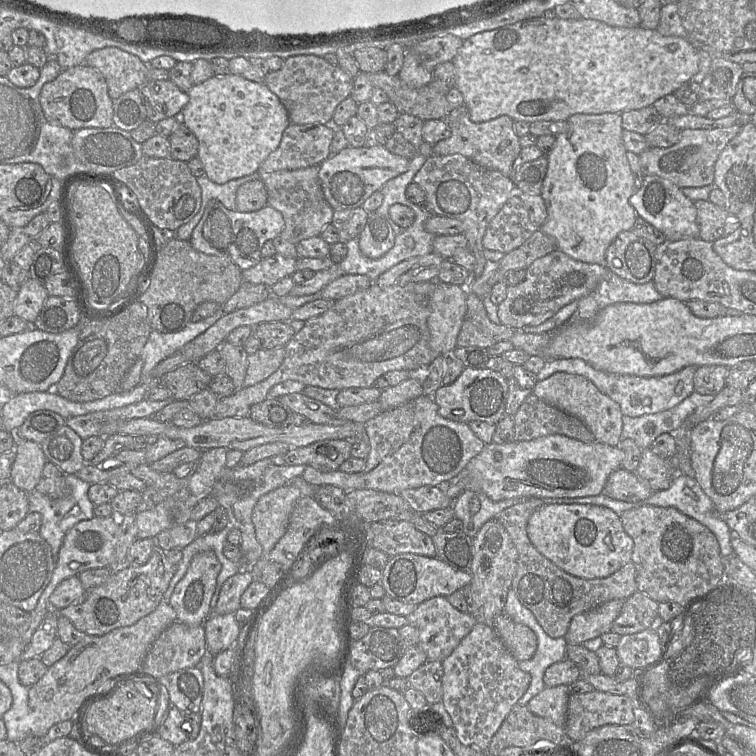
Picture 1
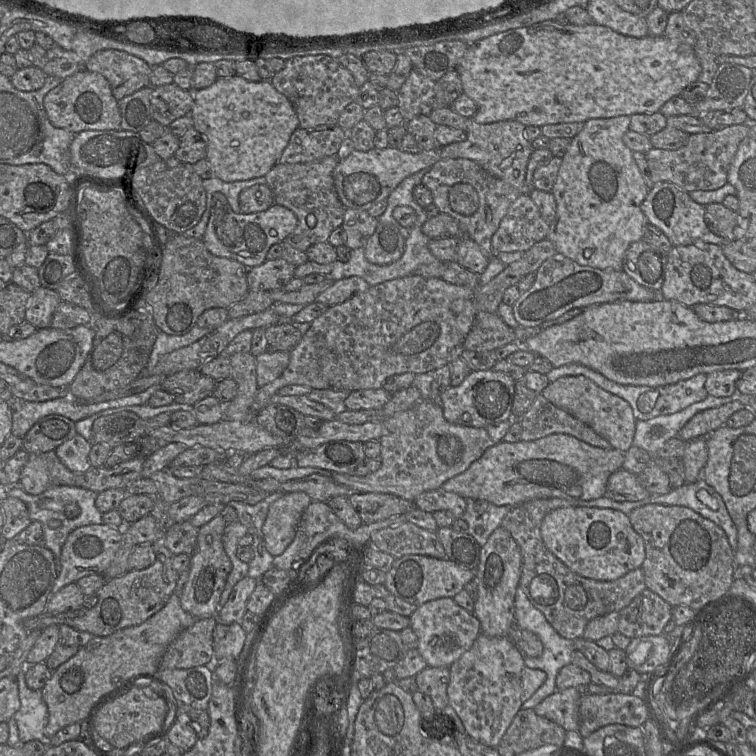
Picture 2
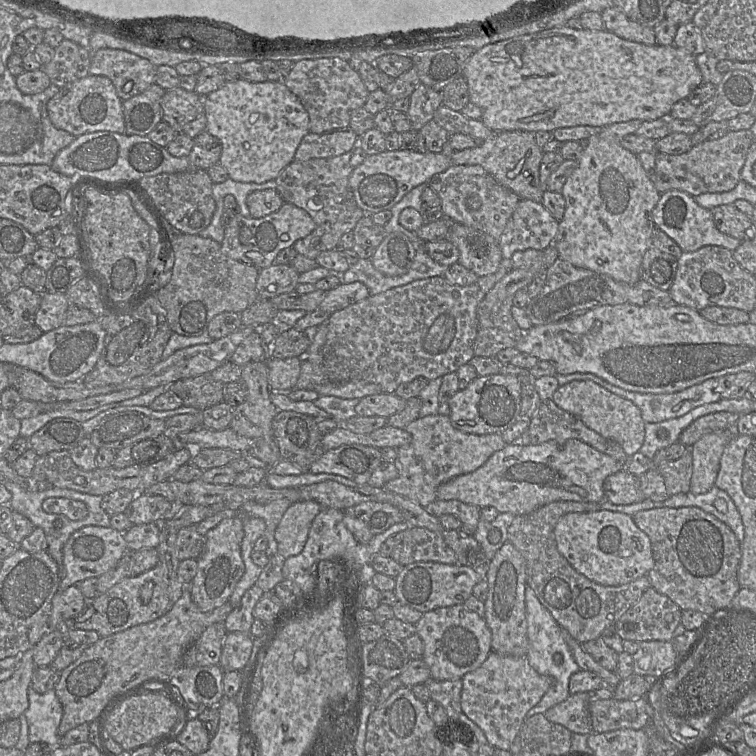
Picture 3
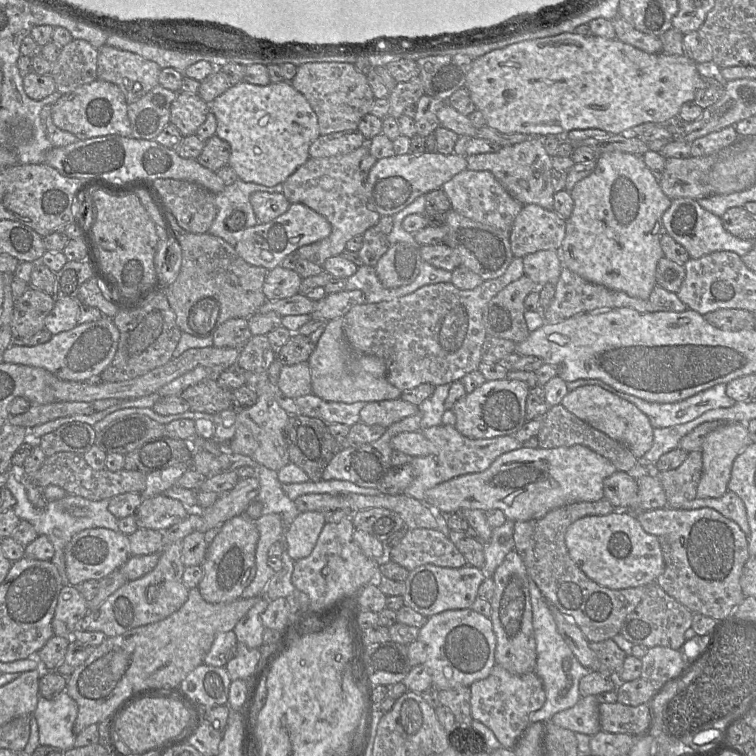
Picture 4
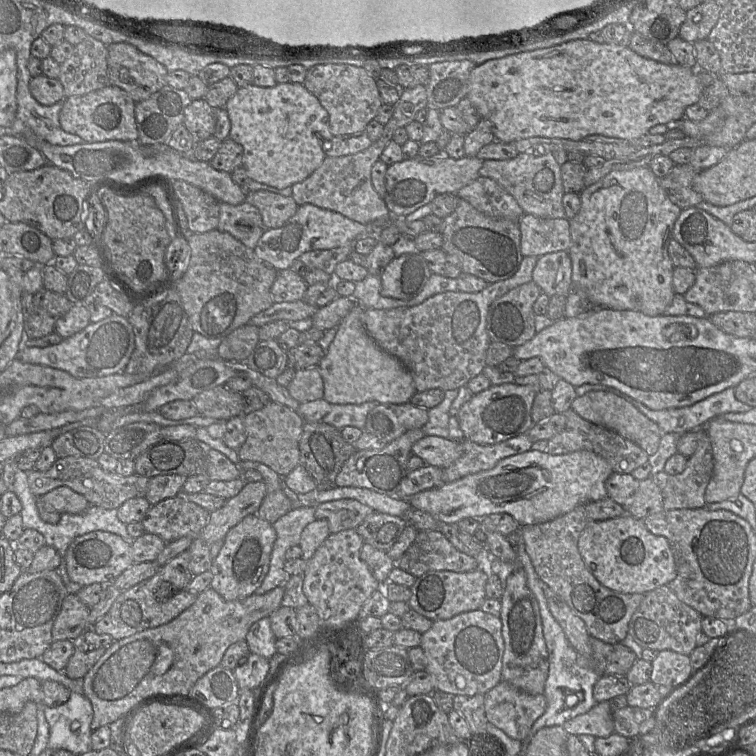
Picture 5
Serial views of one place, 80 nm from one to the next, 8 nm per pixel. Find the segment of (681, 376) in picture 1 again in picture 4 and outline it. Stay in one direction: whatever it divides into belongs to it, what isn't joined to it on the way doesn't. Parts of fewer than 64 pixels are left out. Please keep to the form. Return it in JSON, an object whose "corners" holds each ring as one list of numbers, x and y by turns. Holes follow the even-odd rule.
{"corners":[[578,379,566,382,568,390,580,386,597,385,622,399,633,403,649,419,654,428,665,428,687,423,706,411,733,406,736,401,726,394,726,384,717,384,685,400,674,403,648,402,634,395,619,391,599,379]]}

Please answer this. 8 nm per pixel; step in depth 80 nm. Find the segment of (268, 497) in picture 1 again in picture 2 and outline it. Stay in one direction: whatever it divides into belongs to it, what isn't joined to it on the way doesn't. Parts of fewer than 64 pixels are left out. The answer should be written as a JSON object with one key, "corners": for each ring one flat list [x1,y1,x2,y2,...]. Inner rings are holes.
{"corners":[[303,492,283,493,270,504,262,533,267,551,273,556,281,555,295,538,301,517,312,499]]}

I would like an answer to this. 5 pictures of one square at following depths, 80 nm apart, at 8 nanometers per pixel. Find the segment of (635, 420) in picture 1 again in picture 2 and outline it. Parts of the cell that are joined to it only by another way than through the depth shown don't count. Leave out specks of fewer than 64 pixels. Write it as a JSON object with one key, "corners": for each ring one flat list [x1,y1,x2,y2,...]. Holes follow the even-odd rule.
{"corners":[[738,390,732,396,708,395,704,400,693,403,673,414,649,420,636,420,633,444,651,456,670,438,677,437,680,429,697,413,732,402,738,398]]}

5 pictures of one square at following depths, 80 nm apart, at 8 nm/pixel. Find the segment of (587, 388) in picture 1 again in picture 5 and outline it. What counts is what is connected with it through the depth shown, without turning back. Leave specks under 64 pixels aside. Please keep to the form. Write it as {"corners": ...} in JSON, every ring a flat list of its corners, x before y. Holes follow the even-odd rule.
{"corners":[[589,391,581,396,577,396,572,403,571,409,583,419,615,431,622,437,631,440,647,452,648,455,654,454,659,447,663,432,658,425,632,403,613,393]]}

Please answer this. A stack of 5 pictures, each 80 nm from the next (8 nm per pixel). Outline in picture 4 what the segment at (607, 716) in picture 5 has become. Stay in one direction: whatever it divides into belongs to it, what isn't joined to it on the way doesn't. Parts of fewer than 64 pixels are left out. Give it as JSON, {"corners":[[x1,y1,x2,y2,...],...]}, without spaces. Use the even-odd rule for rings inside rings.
{"corners":[[594,695,581,696,572,707,554,714,551,722,575,733,592,736,601,731,600,704]]}

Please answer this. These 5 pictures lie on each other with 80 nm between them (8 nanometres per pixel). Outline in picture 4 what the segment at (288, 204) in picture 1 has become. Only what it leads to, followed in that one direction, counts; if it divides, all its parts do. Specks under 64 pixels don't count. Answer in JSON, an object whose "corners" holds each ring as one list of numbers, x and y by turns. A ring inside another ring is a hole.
{"corners":[[365,144,344,155,309,158,282,183,281,193,290,203,306,205,331,224,329,236,297,249,298,257,323,266,326,259,341,255,351,238,363,235,366,230,377,224,381,215,368,208,367,181,360,169,362,159,368,154,368,146]]}

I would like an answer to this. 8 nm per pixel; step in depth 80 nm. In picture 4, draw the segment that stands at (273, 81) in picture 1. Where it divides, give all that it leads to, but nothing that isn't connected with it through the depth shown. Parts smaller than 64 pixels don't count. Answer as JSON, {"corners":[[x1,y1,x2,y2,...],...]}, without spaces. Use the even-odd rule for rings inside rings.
{"corners":[[306,63,297,67,296,75,290,83,307,99,316,113,321,135,356,130,363,116,371,113,375,100,366,75,352,64]]}

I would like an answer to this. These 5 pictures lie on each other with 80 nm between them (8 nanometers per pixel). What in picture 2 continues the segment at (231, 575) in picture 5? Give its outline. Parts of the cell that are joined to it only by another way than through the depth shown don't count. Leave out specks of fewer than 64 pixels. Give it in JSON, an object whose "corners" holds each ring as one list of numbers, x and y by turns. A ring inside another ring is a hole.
{"corners":[[218,515,199,528,197,545,191,555,188,578,179,592,182,608,197,620,216,615,227,578,232,570,231,560,226,554,222,542,227,524,223,517]]}

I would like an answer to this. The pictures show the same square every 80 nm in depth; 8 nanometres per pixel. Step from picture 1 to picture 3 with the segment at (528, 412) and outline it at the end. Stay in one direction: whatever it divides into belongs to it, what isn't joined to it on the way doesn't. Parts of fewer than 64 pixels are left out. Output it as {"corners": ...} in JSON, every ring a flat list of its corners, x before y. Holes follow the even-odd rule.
{"corners":[[553,400,541,402,529,418,527,431,533,445,551,440,563,443,569,439,578,439,624,463,624,466,629,458,618,443,590,429,579,418,558,407]]}

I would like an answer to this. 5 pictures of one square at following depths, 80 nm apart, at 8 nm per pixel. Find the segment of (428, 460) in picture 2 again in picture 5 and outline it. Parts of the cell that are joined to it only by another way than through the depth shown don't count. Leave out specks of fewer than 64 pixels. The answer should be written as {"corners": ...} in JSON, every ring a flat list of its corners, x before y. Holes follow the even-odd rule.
{"corners":[[521,434,496,444,481,445,468,439,459,440,461,456,443,469,442,482,449,483,464,476,493,468,501,459,532,449,533,441]]}

